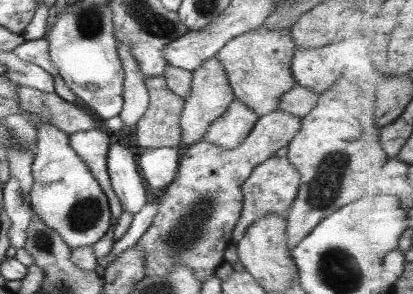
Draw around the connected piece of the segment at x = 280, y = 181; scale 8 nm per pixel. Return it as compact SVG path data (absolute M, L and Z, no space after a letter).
M272 156L267 158L264 162L257 164L254 167L254 172L250 178L242 184L243 206L241 216L234 231L232 232L232 244L237 244L244 234L246 229L253 223L258 221L262 215L278 215L278 217L287 217L292 202L298 195L298 188L300 186L301 177L296 168L287 157Z

